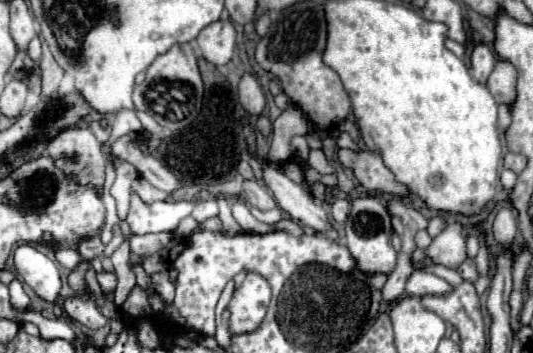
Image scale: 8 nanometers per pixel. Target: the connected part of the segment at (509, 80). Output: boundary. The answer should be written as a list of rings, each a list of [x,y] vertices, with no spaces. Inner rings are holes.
[[[500,62],[500,66],[496,64],[486,86],[492,92],[492,96],[496,98],[496,102],[512,104],[514,96],[516,96],[516,68],[508,62]]]

